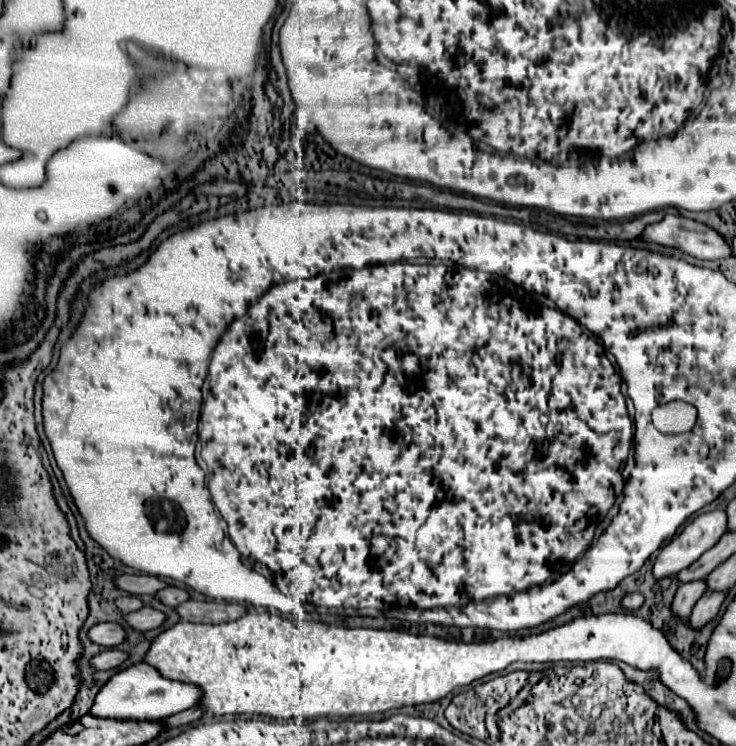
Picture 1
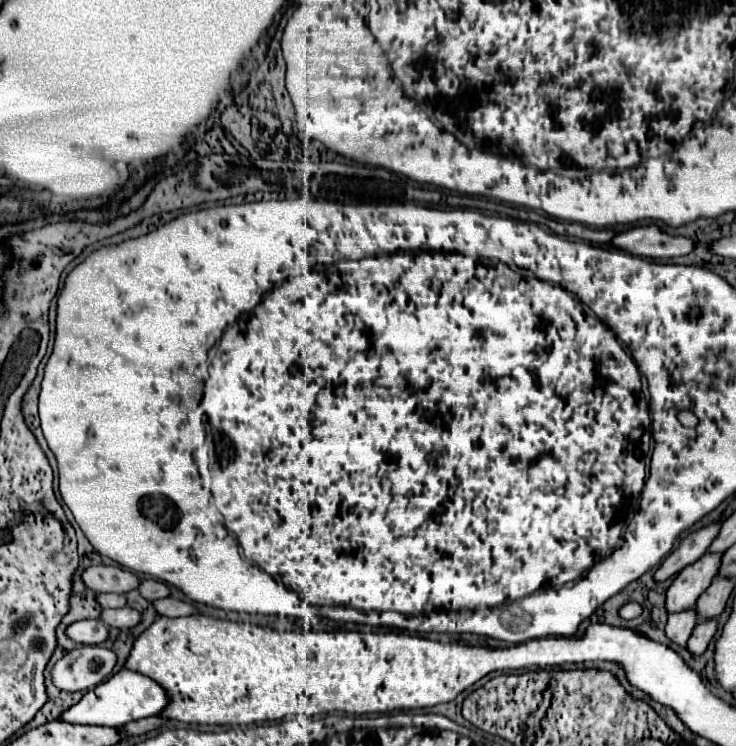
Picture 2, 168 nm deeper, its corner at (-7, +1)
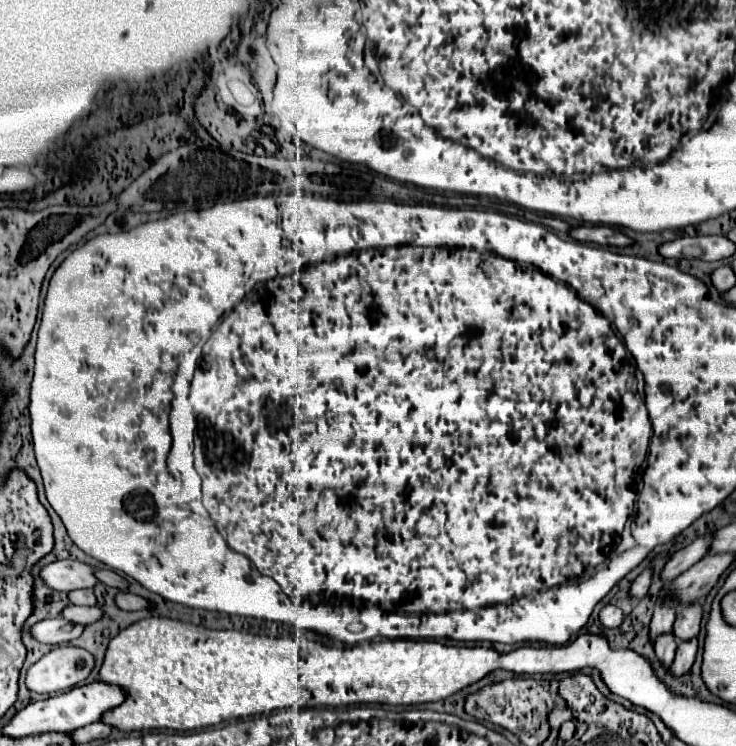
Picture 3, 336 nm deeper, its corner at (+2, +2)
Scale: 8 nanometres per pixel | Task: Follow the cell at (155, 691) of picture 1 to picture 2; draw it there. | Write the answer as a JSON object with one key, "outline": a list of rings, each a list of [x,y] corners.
{"outline":[[[120,670],[106,682],[98,684],[96,688],[88,690],[80,702],[70,706],[58,720],[70,722],[70,724],[90,724],[90,726],[110,726],[110,728],[120,728],[128,722],[146,718],[146,716],[156,716],[164,706],[166,706],[166,692],[152,682],[148,676],[136,674],[132,670]]]}

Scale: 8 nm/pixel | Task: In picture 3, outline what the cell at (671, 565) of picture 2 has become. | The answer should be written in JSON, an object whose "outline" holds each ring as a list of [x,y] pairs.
{"outline":[[[645,569],[631,585],[631,597],[633,599],[641,599],[643,595],[647,595],[649,591],[649,585],[651,585],[651,577],[653,577],[653,571],[651,569]]]}

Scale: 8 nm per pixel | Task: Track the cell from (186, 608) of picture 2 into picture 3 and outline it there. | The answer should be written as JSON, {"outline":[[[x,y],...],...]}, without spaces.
{"outline":[[[127,591],[117,593],[115,603],[117,603],[121,609],[125,609],[125,611],[141,611],[141,609],[149,609],[149,607],[151,607],[151,603],[149,603],[147,599],[139,597],[139,595],[133,595],[133,593],[127,593]]]}

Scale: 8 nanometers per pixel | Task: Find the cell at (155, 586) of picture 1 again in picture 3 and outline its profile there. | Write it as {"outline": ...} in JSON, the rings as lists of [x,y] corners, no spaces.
{"outline":[[[69,559],[47,565],[41,571],[41,577],[51,589],[63,593],[75,589],[93,589],[99,583],[99,579],[95,577],[95,569],[91,565],[81,561],[69,561]]]}

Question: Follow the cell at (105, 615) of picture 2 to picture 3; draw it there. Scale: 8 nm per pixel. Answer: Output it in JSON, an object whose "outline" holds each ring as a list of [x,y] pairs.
{"outline":[[[69,605],[67,609],[63,609],[61,617],[79,623],[79,625],[91,625],[95,621],[99,621],[103,617],[103,609],[99,607],[77,607],[77,605]]]}

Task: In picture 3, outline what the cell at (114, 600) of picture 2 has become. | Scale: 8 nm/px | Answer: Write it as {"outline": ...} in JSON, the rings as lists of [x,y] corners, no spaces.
{"outline":[[[81,589],[81,591],[71,591],[69,601],[73,605],[97,605],[97,597],[93,589]]]}

